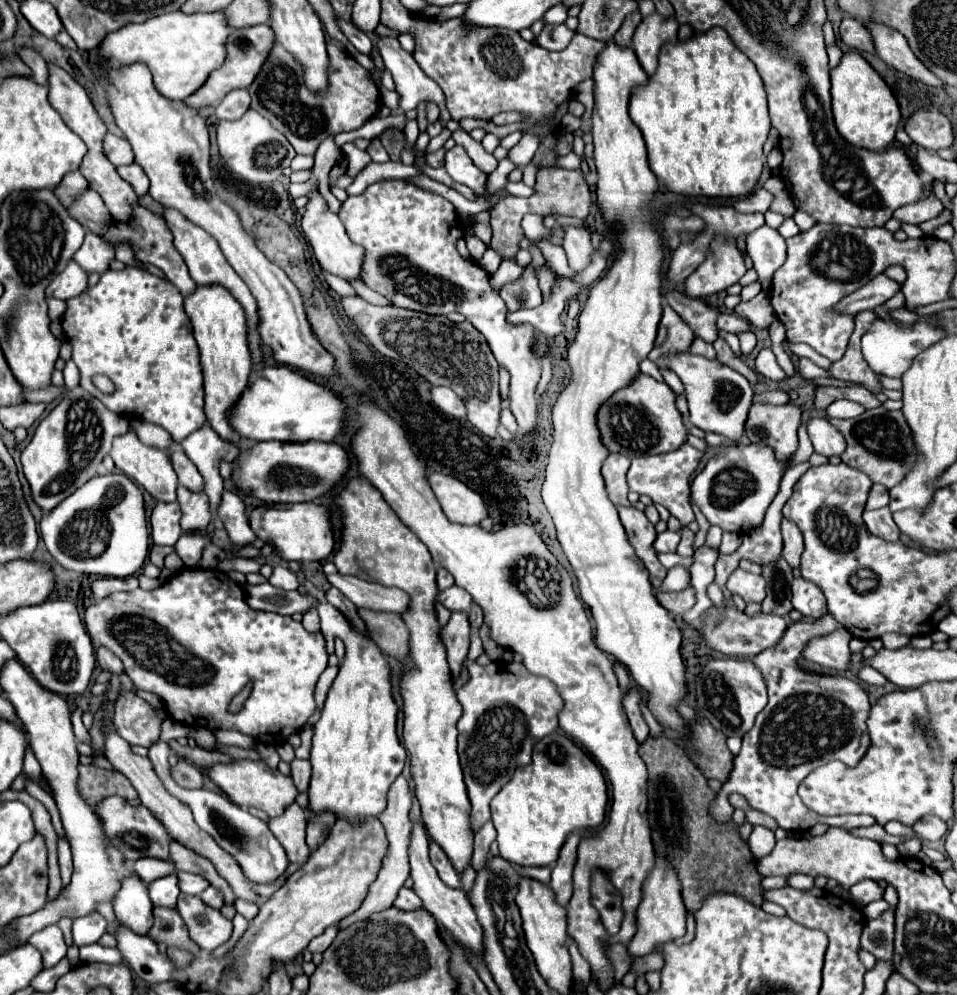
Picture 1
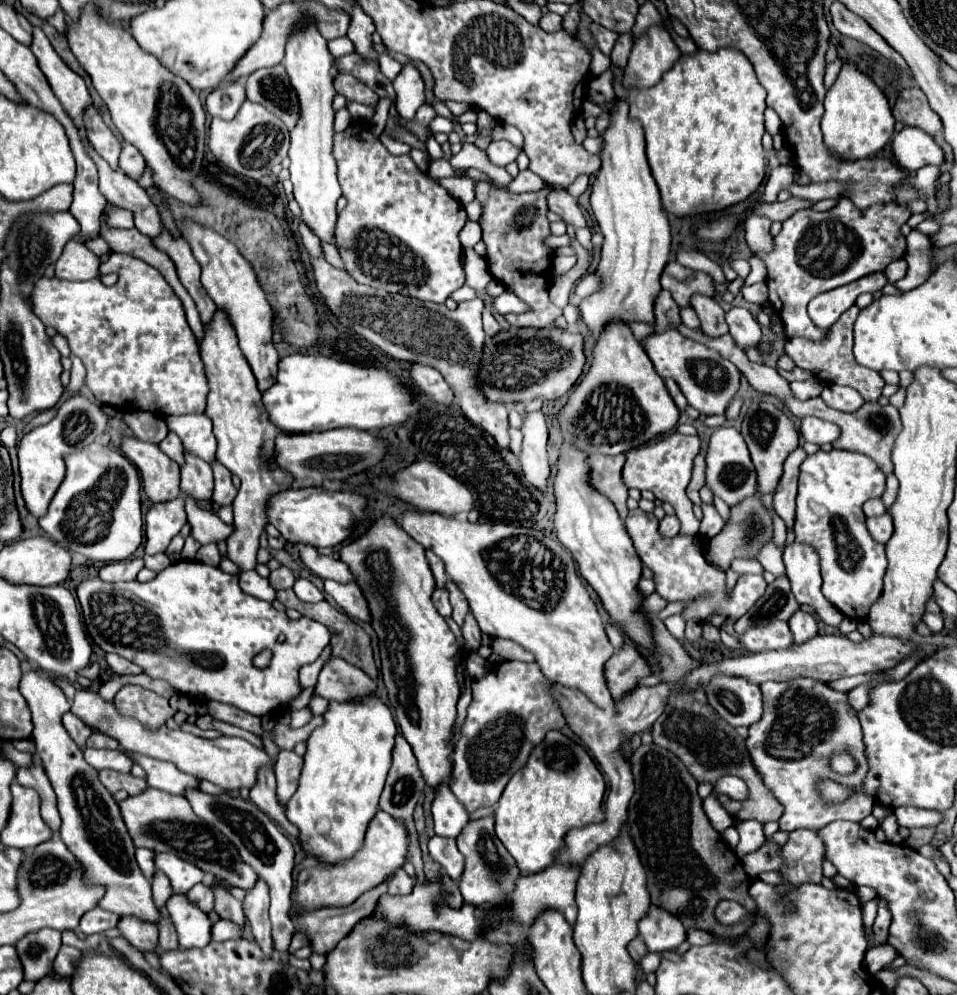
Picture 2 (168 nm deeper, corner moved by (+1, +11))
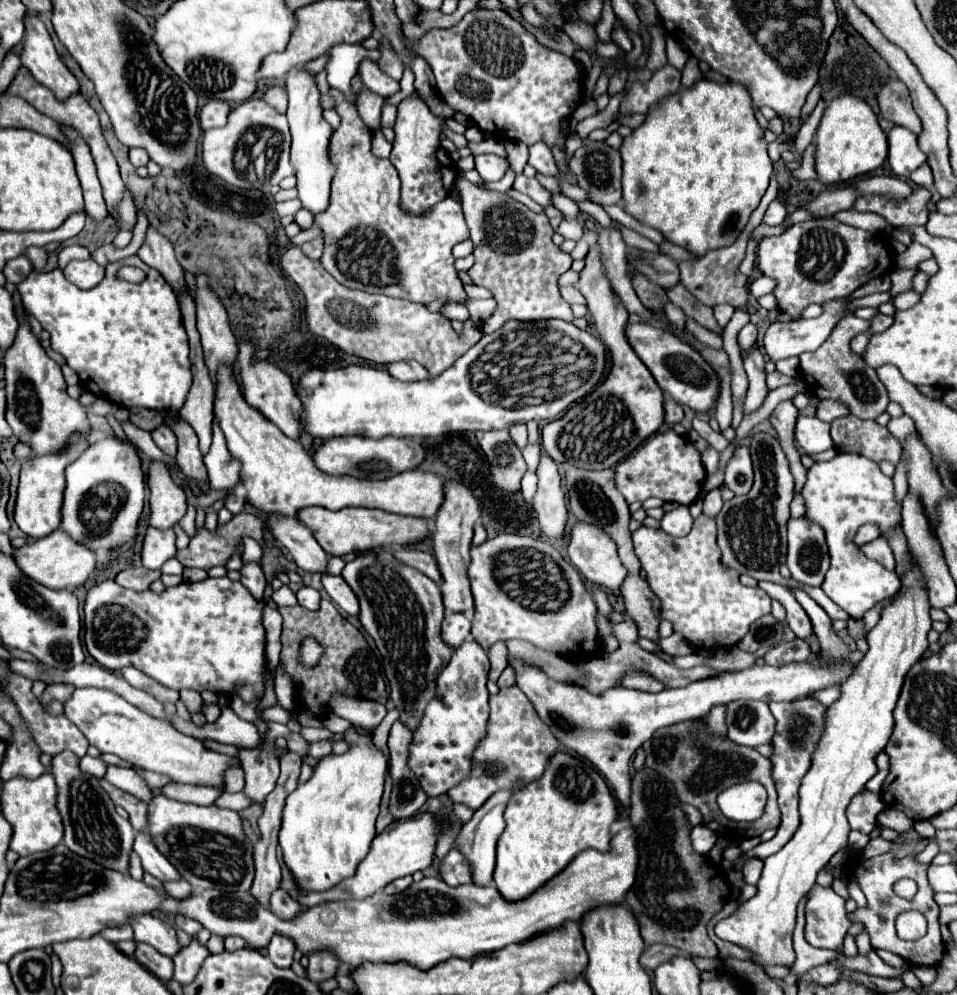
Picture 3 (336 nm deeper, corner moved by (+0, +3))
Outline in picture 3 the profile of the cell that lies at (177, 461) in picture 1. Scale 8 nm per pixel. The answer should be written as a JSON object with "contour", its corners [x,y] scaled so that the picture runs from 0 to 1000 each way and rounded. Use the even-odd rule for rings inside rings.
{"contour":[[[166,427],[164,431],[160,431],[158,439],[175,459],[183,459],[183,455],[185,455],[185,439],[175,427]]]}

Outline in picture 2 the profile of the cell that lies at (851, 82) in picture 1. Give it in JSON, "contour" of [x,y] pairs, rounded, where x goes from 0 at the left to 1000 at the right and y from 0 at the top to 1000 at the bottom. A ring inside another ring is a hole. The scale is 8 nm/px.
{"contour":[[[880,65],[871,85],[863,93],[863,114],[859,118],[859,134],[865,150],[880,160],[897,160],[915,156],[934,134],[934,118],[928,99],[913,81],[907,81],[894,65]]]}

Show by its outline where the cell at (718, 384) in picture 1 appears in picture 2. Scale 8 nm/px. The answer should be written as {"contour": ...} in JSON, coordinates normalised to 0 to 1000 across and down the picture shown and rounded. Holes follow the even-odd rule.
{"contour":[[[706,331],[675,339],[673,349],[688,377],[702,379],[713,391],[715,399],[719,401],[719,407],[729,411],[734,417],[757,417],[759,415],[763,403],[773,391],[773,379],[775,379],[775,375],[769,371],[769,367],[765,367],[765,363],[752,359],[752,355],[748,355],[746,351],[738,351],[738,347],[731,347],[729,343],[723,343],[706,335]]]}

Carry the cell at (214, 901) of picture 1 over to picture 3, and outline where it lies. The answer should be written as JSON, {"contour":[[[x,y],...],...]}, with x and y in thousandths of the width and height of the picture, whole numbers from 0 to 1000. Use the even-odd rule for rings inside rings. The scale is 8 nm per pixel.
{"contour":[[[183,922],[183,930],[185,930],[189,936],[197,938],[197,940],[206,940],[206,938],[210,936],[210,930],[208,930],[206,926],[193,924],[193,922]]]}

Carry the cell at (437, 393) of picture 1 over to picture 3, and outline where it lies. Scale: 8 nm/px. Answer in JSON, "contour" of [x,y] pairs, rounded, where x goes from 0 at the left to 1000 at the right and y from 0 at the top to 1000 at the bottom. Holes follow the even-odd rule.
{"contour":[[[436,363],[406,365],[404,367],[404,373],[409,375],[409,379],[413,379],[417,383],[442,383],[442,381],[448,381],[448,375]]]}

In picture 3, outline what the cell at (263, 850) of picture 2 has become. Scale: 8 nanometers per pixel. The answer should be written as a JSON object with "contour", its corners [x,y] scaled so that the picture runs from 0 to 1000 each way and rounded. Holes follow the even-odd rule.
{"contour":[[[285,942],[281,952],[279,952],[279,962],[289,970],[289,972],[304,972],[306,968],[306,958],[308,950],[306,946],[300,946],[300,942]]]}

